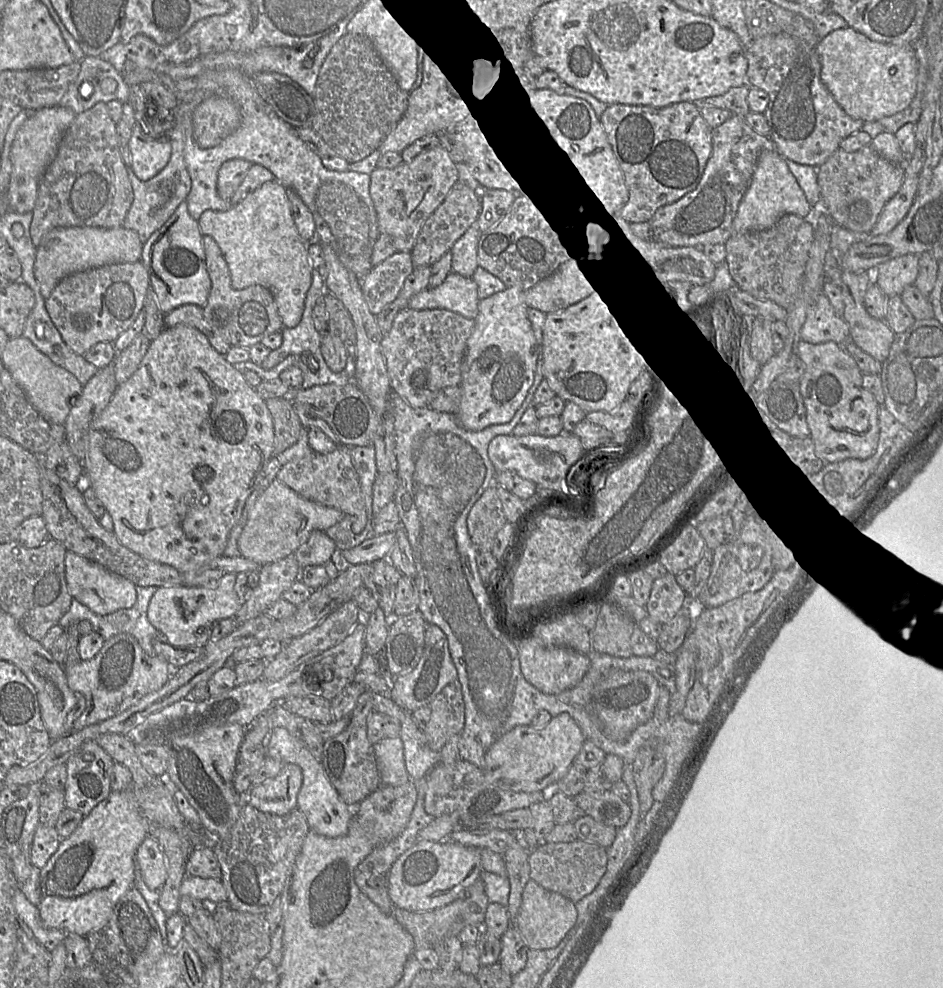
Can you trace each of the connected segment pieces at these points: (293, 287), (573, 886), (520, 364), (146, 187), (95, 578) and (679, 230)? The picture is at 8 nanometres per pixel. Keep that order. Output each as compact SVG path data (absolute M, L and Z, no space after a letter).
M276 180L268 181L227 211L204 211L198 224L202 235L211 236L220 247L230 270L232 287L241 290L258 284L267 288L274 297L283 326L296 327L301 321L312 283L313 266L308 255L309 243L297 231L286 188Z
M544 839L529 853L530 878L545 889L560 893L575 903L598 885L607 864L607 848L581 839L570 842L547 842Z
M508 287L479 301L478 315L474 319L475 327L467 341L466 353L461 364L461 400L455 415L467 430L480 431L491 425L511 421L534 382L540 345L528 319L525 291L519 287Z
M192 117L180 121L176 133L169 133L171 156L167 165L154 177L141 181L135 175L131 166L127 168L129 180L133 189L133 202L124 218L123 226L137 232L144 244L174 213L177 206L184 200L191 189L191 178L184 159L184 142L193 140Z
M70 551L65 556L65 577L72 598L100 616L129 609L137 599L136 586L131 581Z
M732 115L712 129L712 154L697 187L678 201L659 208L649 222L652 244L658 248L700 248L723 244L732 235L732 224L747 191L760 153L776 150L769 137L757 134L744 120Z

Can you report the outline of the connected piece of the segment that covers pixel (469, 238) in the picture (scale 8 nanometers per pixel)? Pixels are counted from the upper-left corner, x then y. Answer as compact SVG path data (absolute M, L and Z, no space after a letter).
M477 222L455 242L451 249L452 271L466 278L472 278L478 264L478 243L481 230Z

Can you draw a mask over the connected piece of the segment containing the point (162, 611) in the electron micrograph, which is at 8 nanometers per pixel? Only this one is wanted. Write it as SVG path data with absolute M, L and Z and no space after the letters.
M236 574L224 575L213 588L165 586L153 594L147 617L150 623L174 646L202 646L209 640L212 625L224 618L234 618L242 602L235 593Z

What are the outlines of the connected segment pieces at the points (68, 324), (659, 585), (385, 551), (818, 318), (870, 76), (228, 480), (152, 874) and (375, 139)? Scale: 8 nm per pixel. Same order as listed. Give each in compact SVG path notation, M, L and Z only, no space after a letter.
M141 260L76 272L63 278L45 300L45 308L64 343L84 356L100 342L113 343L144 309L149 274Z
M666 573L654 579L645 608L649 617L667 623L687 603L688 594L678 584L676 576Z
M396 532L372 534L360 545L341 552L350 565L373 563L376 560L386 558L395 542Z
M821 293L808 306L805 322L800 330L800 339L810 344L835 342L839 345L850 341L849 326L837 316L826 295Z
M846 27L829 33L819 41L816 50L821 63L821 81L854 119L879 121L904 110L915 97L918 63L912 45L875 42Z
M178 324L174 327L164 327L160 335L150 342L150 346L142 359L138 369L136 372L123 384L118 385L113 397L111 398L109 404L105 407L105 409L95 418L95 420L92 422L89 434L88 434L88 451L85 458L85 461L83 462L83 483L85 485L90 486L98 499L103 503L106 511L111 515L112 521L113 521L113 533L116 535L119 542L131 550L132 552L140 555L141 557L163 563L168 564L176 568L180 573L184 574L193 570L196 570L215 558L222 556L223 552L226 548L227 541L229 534L232 530L232 528L235 526L237 521L240 518L240 515L242 513L242 510L246 504L246 500L250 496L250 494L253 492L253 490L256 487L258 478L264 469L264 467L267 465L269 460L273 457L273 451L274 451L274 423L271 416L271 413L267 407L266 401L261 398L258 393L256 392L255 388L251 387L245 380L242 370L239 366L233 366L232 364L228 363L225 359L225 356L219 354L210 344L207 337L201 333L199 330L197 330L194 327L185 325L185 324Z
M148 835L136 852L143 881L151 890L159 890L167 879L165 854L154 837Z
M345 33L325 58L316 83L313 130L349 164L379 148L402 119L410 92L399 86L372 41L363 34Z

